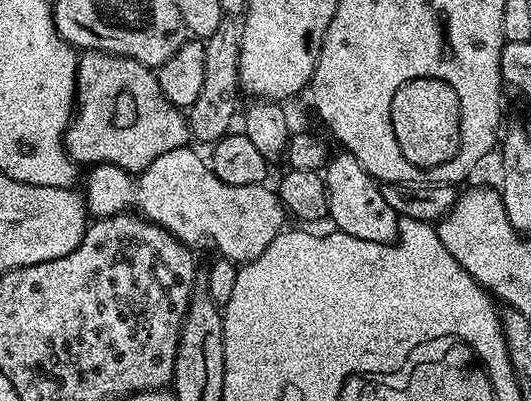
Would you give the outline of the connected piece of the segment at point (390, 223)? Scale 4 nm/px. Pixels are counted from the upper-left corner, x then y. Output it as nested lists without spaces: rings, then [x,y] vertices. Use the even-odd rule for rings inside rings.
[[[345,151],[338,153],[339,157],[328,159],[321,175],[327,187],[327,216],[336,225],[338,231],[349,234],[356,242],[368,244],[381,242],[393,244],[399,238],[401,231],[400,217],[395,215],[393,206],[385,202],[382,187],[370,174]]]

